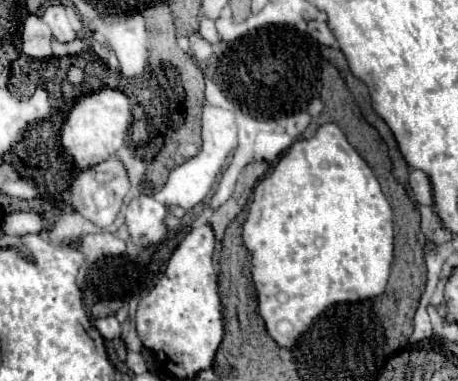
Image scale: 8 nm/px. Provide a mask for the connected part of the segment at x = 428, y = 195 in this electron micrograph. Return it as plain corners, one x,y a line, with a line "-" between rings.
415,169
411,171
409,185
413,189
413,195
419,205
433,205
433,189
431,189
431,179
427,173

